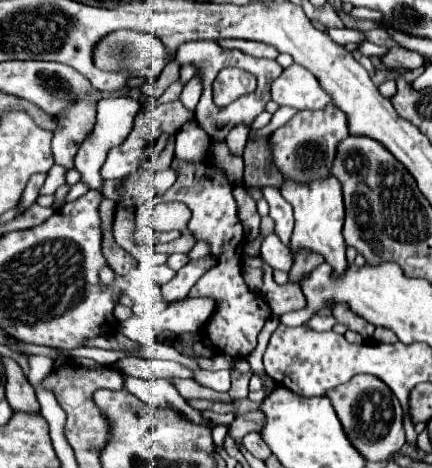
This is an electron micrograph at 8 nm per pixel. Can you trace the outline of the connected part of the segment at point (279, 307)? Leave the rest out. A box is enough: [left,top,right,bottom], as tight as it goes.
[260,263,306,315]

